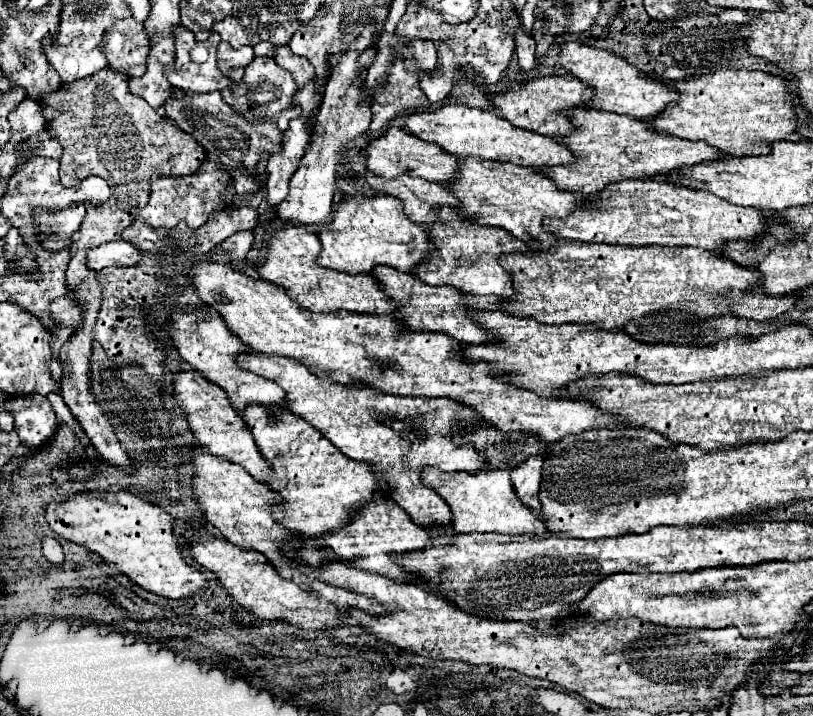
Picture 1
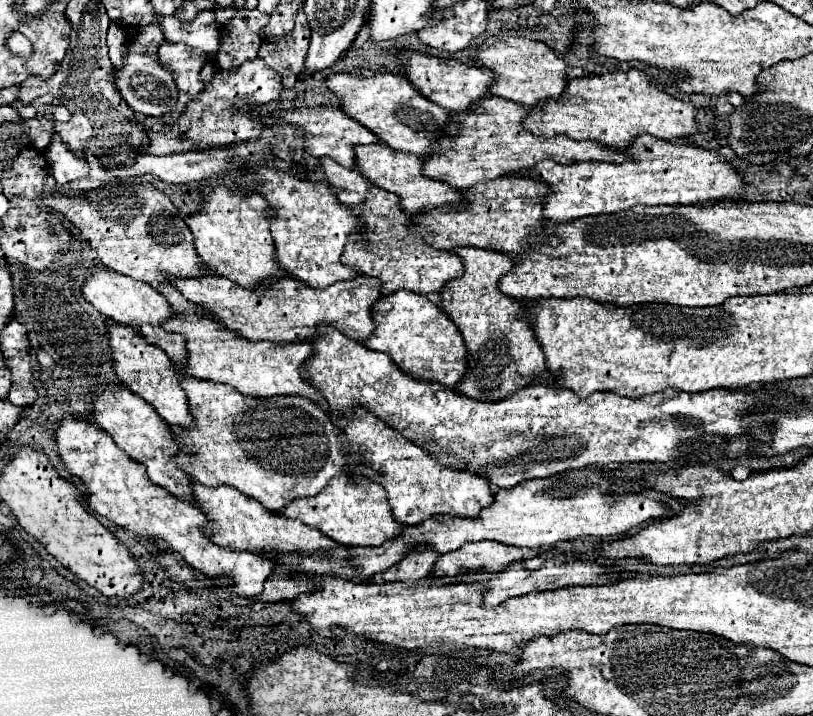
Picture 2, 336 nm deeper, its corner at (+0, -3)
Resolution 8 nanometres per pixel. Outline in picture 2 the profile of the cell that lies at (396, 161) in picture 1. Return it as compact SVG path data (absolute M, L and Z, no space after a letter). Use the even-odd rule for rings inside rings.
M321 105L321 107L301 107L301 109L291 109L291 111L281 111L279 117L287 121L289 125L295 125L301 129L303 139L305 139L305 151L313 157L331 157L333 161L341 163L343 167L355 169L355 157L353 157L353 147L359 143L375 143L377 137L367 131L363 125L347 117L339 107L333 105Z

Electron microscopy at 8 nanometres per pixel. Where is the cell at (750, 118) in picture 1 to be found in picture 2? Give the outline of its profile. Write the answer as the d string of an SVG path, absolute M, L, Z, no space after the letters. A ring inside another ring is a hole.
M631 69L627 73L603 73L575 77L567 81L567 87L559 99L543 99L531 107L523 119L523 127L541 137L567 135L575 141L597 141L613 149L625 149L635 137L649 133L659 139L683 139L695 133L695 107L667 95L659 85L649 83L643 71Z

